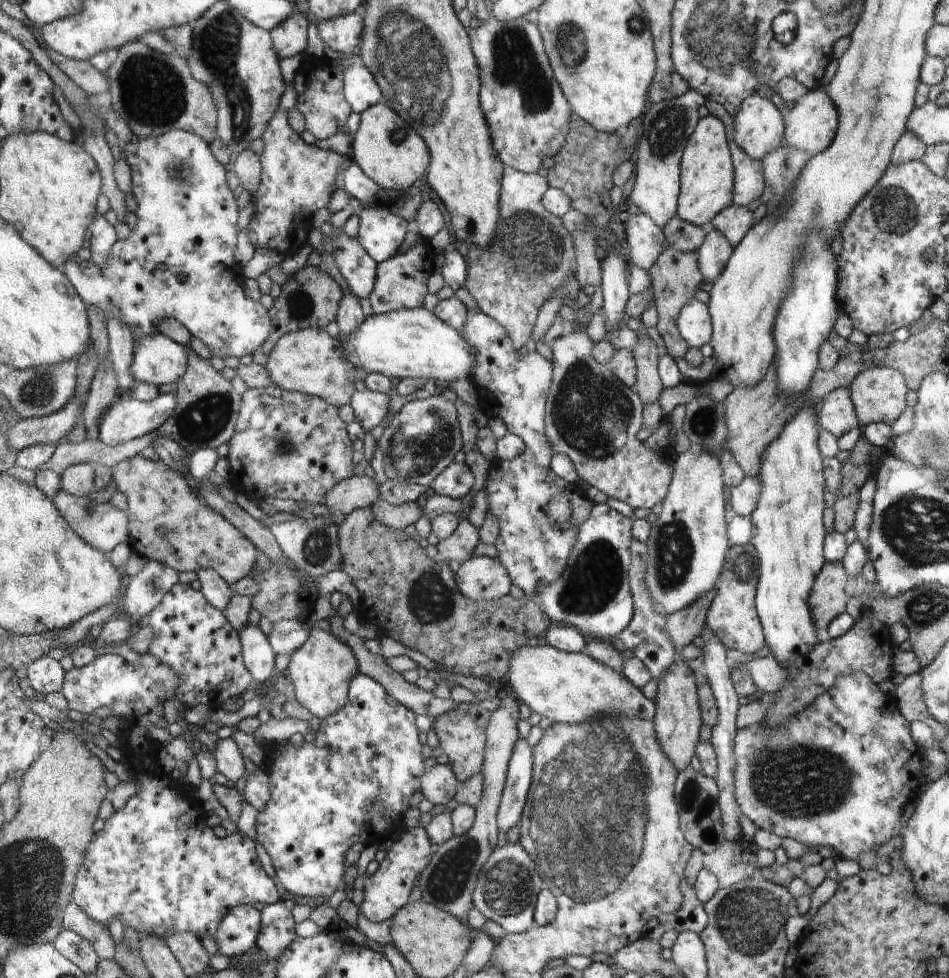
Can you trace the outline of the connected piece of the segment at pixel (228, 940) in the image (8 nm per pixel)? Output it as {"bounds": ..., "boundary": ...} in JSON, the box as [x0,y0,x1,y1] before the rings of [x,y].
{"bounds":[213,905,261,958],"boundary":[[[240,905],[224,916],[213,938],[219,954],[230,958],[252,952],[260,932],[261,911],[250,905]]]}

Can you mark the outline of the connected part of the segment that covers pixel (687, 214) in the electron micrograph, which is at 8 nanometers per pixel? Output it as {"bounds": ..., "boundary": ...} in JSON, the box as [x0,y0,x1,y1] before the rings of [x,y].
{"bounds":[676,114,735,230],"boundary":[[[709,114],[697,125],[682,156],[681,194],[676,216],[704,230],[710,229],[710,224],[722,209],[733,204],[735,170],[728,145],[724,124],[718,116]]]}

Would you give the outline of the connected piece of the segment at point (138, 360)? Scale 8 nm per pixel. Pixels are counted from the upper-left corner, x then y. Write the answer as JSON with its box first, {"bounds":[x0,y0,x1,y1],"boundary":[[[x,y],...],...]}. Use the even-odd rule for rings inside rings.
{"bounds":[131,332,189,385],"boundary":[[[160,332],[135,339],[131,375],[135,381],[156,385],[177,382],[188,368],[189,353],[181,343]]]}

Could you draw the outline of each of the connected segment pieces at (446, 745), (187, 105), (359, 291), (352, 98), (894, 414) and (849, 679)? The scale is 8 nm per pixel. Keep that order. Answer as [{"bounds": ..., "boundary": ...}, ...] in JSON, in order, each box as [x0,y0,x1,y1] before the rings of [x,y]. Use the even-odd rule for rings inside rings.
[{"bounds":[433,700,501,781],"boundary":[[[480,700],[458,703],[456,709],[447,711],[433,719],[433,730],[439,738],[439,746],[449,758],[458,780],[464,781],[480,773],[484,768],[485,742],[488,740],[488,724],[492,713],[499,707],[501,700]]]},{"bounds":[107,41,217,142],"boundary":[[[132,41],[122,45],[113,53],[112,64],[107,70],[111,108],[130,127],[138,138],[157,137],[167,130],[183,130],[200,135],[206,142],[216,140],[217,106],[211,90],[206,83],[200,82],[191,75],[190,66],[184,57],[177,53],[168,56],[151,49],[144,41]]]},{"bounds":[323,231,376,298],"boundary":[[[344,231],[339,236],[325,236],[323,249],[334,256],[334,262],[340,274],[346,280],[347,286],[357,298],[372,296],[375,288],[376,261],[370,258],[365,247],[357,241],[348,238]]]},{"bounds":[344,61,385,113],"boundary":[[[355,61],[354,65],[344,66],[344,93],[354,112],[363,113],[366,109],[385,100],[376,79],[364,64]]]},{"bounds":[849,366,908,429],"boundary":[[[877,366],[866,369],[849,386],[853,395],[853,405],[856,407],[857,419],[861,423],[861,429],[873,423],[886,423],[890,426],[894,420],[904,412],[906,408],[906,394],[908,388],[904,384],[904,377],[898,369],[890,366]]]},{"bounds":[735,673,926,860],"boundary":[[[852,673],[846,677],[838,678],[825,693],[817,695],[810,705],[802,709],[802,714],[796,713],[783,725],[767,727],[755,724],[738,729],[735,734],[735,799],[738,801],[742,815],[749,818],[759,829],[772,832],[780,838],[790,837],[804,844],[811,844],[817,849],[822,846],[830,846],[838,852],[839,857],[858,860],[863,852],[877,851],[886,840],[892,839],[896,834],[900,835],[902,826],[902,810],[906,806],[912,792],[917,792],[925,783],[926,776],[922,772],[923,750],[918,748],[912,736],[910,736],[910,724],[898,710],[898,704],[894,700],[893,692],[882,692],[878,684],[864,673]]]}]

